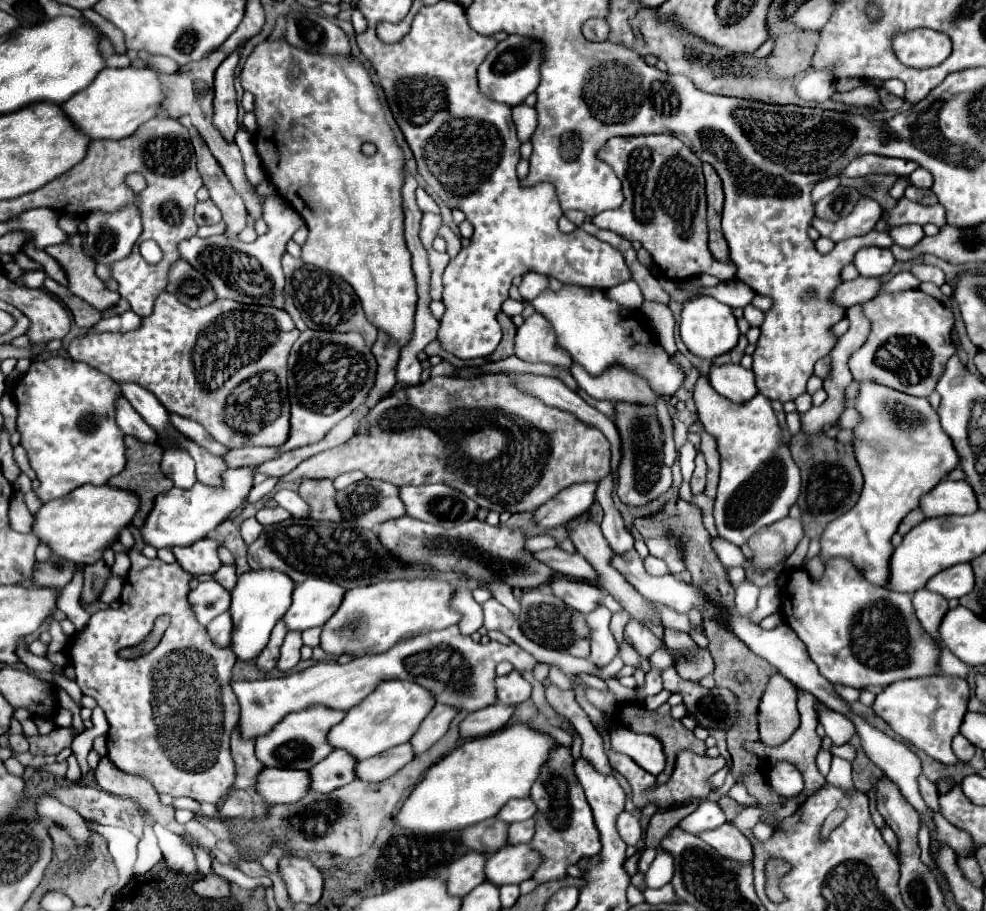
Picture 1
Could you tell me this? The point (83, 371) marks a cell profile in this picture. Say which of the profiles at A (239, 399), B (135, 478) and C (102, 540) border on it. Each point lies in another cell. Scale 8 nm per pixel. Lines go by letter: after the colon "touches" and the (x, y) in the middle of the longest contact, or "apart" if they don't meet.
A: touches (94, 367)
B: touches (125, 460)
C: touches (73, 490)

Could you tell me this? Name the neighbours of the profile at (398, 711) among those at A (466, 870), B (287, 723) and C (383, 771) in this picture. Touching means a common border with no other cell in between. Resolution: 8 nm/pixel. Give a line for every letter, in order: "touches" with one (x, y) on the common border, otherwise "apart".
A: apart
B: touches (329, 731)
C: touches (383, 751)

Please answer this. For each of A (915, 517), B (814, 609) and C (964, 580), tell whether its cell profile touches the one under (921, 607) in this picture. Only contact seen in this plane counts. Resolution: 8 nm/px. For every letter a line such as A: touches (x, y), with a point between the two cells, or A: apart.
A: apart
B: touches (921, 623)
C: touches (937, 592)

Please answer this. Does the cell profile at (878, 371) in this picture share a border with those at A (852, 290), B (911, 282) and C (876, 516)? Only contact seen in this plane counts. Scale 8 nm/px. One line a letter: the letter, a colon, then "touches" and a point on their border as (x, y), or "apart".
A: touches (870, 298)
B: touches (900, 290)
C: touches (894, 389)

